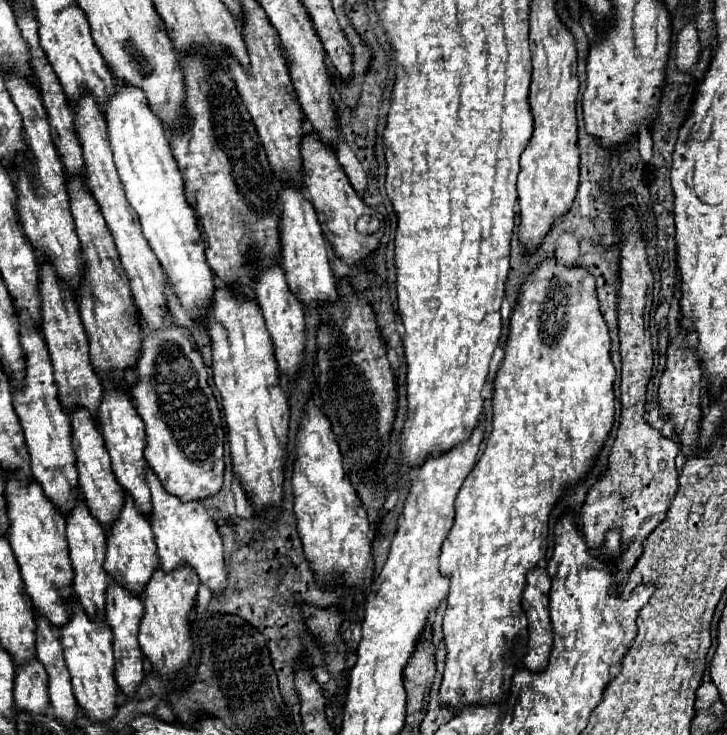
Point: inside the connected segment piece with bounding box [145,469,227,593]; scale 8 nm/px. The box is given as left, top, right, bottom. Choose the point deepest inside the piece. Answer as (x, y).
(183, 530)

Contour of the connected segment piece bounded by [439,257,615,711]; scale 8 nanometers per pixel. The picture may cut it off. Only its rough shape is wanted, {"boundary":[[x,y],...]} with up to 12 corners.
{"boundary":[[595,277],[521,283],[455,499],[441,703],[503,703],[525,573],[615,415]]}

